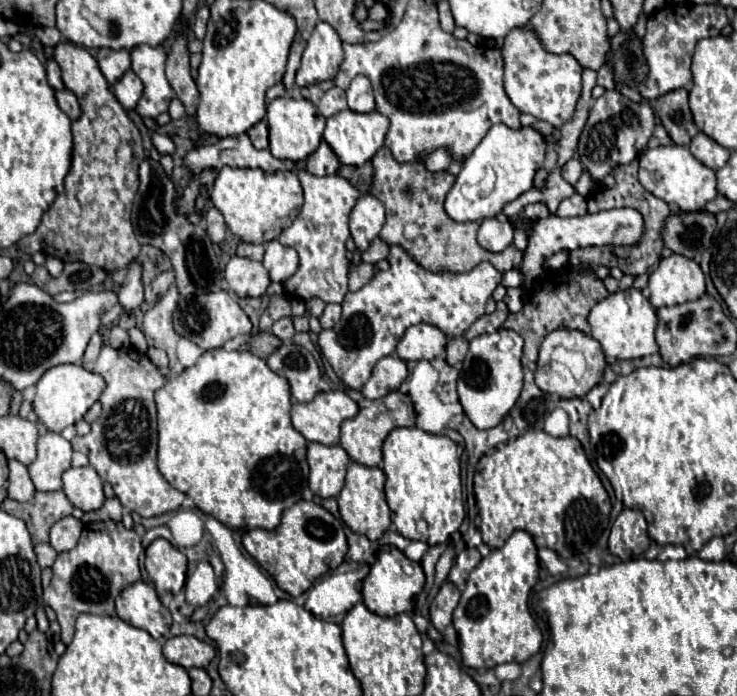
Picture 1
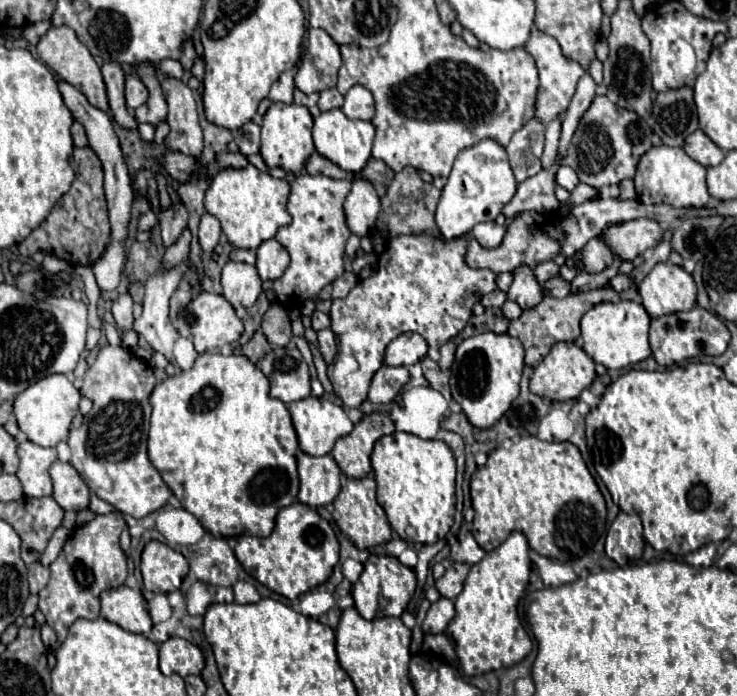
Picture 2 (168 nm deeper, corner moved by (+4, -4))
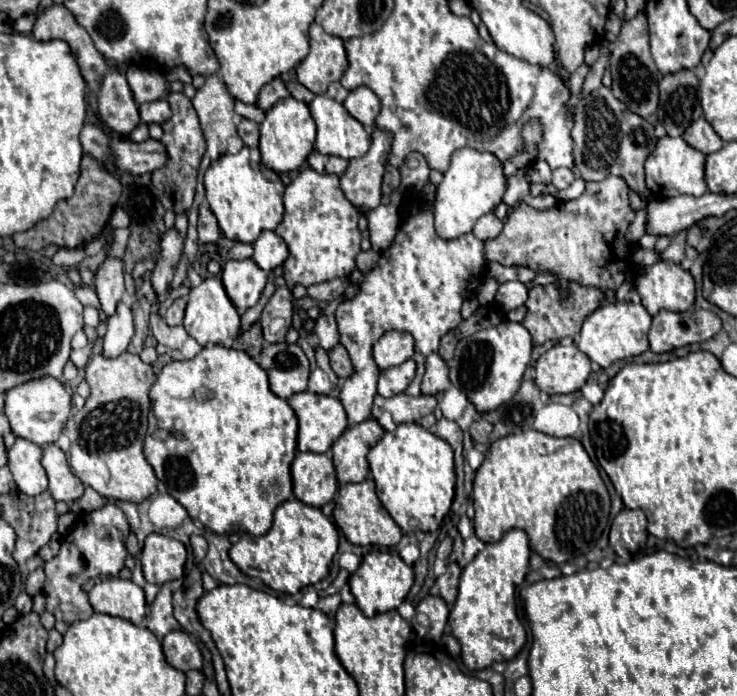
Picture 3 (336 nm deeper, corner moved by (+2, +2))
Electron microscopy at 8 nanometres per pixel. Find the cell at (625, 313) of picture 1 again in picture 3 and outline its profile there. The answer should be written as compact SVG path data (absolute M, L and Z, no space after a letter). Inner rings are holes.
M611 302L605 306L599 306L595 312L591 312L577 338L577 348L585 352L591 362L597 362L601 368L609 368L613 362L623 358L633 358L649 350L647 332L651 328L651 316L649 312L635 302Z

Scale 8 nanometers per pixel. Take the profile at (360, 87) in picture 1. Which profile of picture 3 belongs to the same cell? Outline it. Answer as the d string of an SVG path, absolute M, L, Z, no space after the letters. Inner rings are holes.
M359 86L359 88L351 90L347 100L343 102L343 106L367 130L371 130L375 126L375 118L377 118L379 110L381 110L381 102L379 102L377 94L371 92L369 88L365 88L365 86Z

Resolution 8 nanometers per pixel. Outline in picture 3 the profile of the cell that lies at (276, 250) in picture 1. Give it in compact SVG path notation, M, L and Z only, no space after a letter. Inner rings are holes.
M261 232L261 236L253 242L253 248L255 248L253 260L265 272L275 270L289 256L287 244L275 232Z

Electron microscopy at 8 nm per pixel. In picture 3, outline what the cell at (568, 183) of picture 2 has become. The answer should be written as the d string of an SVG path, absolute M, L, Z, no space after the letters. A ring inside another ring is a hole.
M557 168L553 172L553 186L557 190L565 190L573 180L575 180L575 174L569 168Z

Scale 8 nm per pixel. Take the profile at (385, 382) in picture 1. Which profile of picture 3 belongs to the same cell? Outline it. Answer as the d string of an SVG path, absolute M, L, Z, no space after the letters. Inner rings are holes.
M409 358L407 362L403 362L399 366L381 370L381 374L379 374L379 390L377 392L381 396L385 396L385 398L401 394L401 392L405 392L405 388L411 384L413 378L415 378L415 360Z

